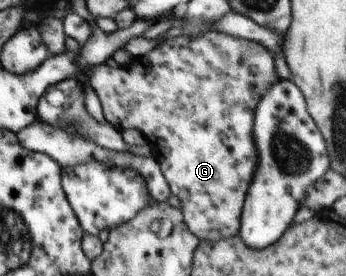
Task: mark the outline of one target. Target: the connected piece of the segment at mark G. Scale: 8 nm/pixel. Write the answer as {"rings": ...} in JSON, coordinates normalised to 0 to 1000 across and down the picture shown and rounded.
{"rings":[[[610,109],[575,120],[569,138],[552,127],[477,141],[451,178],[431,185],[416,207],[384,214],[370,236],[341,246],[315,236],[286,236],[254,257],[254,297],[280,337],[292,370],[306,442],[355,471],[402,471],[422,514],[434,525],[436,562],[457,591],[491,681],[491,703],[512,710],[520,725],[520,764],[526,768],[540,826],[578,870],[618,880],[633,866],[685,855],[694,837],[694,783],[711,721],[714,685],[723,678],[728,638],[746,601],[746,565],[734,511],[734,406],[754,344],[806,290],[792,236],[792,203],[780,181],[746,152],[662,130],[633,112]]]}

